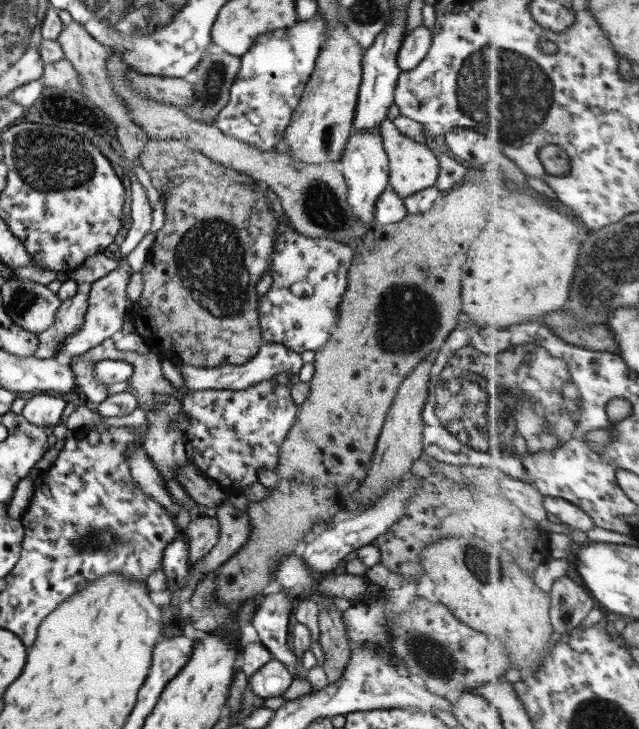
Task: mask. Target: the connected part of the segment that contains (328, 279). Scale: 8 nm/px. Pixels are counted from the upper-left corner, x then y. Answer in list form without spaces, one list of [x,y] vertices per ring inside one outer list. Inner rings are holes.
[[[287,218],[281,220],[276,234],[276,242],[273,243],[273,253],[270,257],[270,270],[272,283],[263,296],[257,297],[257,318],[260,327],[260,337],[264,343],[277,343],[297,354],[312,350],[315,352],[323,346],[329,337],[330,331],[337,321],[337,305],[341,301],[341,295],[347,288],[347,270],[354,250],[352,246],[328,240],[327,237],[308,238],[298,234],[288,224]],[[297,282],[305,282],[313,288],[311,294],[295,296],[291,293],[291,286]]]

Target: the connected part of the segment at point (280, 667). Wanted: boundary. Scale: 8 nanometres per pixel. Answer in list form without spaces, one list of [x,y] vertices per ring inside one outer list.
[[[275,659],[266,662],[248,679],[250,692],[261,699],[280,697],[293,681],[287,667]]]

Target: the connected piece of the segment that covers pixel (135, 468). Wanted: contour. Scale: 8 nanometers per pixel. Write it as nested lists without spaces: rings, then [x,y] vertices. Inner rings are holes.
[[[138,443],[134,449],[125,450],[125,462],[129,466],[131,481],[135,483],[135,487],[139,487],[139,491],[153,499],[153,502],[161,505],[167,513],[171,515],[171,521],[175,525],[175,532],[182,537],[183,542],[187,544],[189,538],[179,528],[179,509],[175,506],[163,486],[163,479],[158,476],[158,473],[153,469],[151,460],[147,458],[142,443]]]

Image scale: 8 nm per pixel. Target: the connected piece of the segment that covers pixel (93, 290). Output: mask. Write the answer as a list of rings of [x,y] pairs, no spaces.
[[[126,256],[121,257],[118,262],[120,266],[105,276],[91,282],[87,287],[87,308],[83,315],[83,323],[76,329],[76,332],[67,334],[66,338],[55,347],[55,356],[82,356],[90,348],[110,339],[114,332],[121,329],[126,314],[125,287],[129,282],[130,274],[126,264]]]

